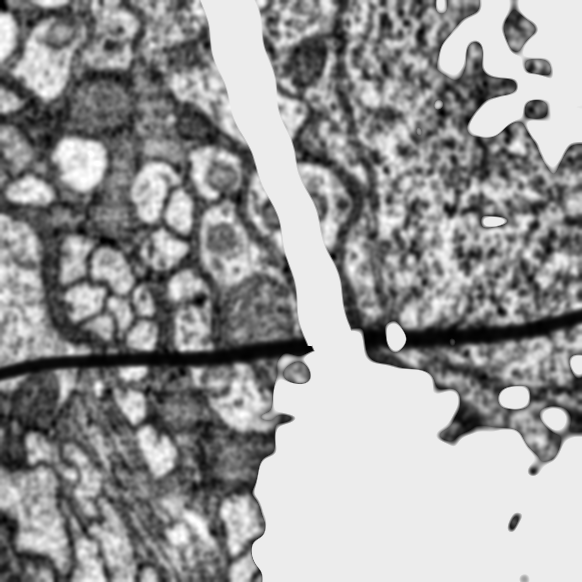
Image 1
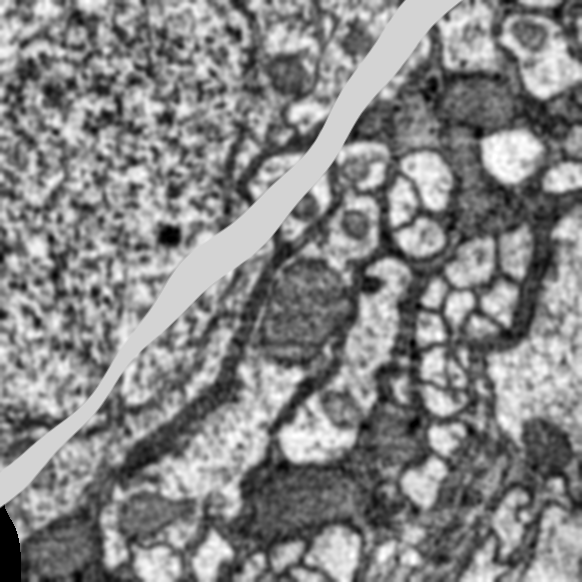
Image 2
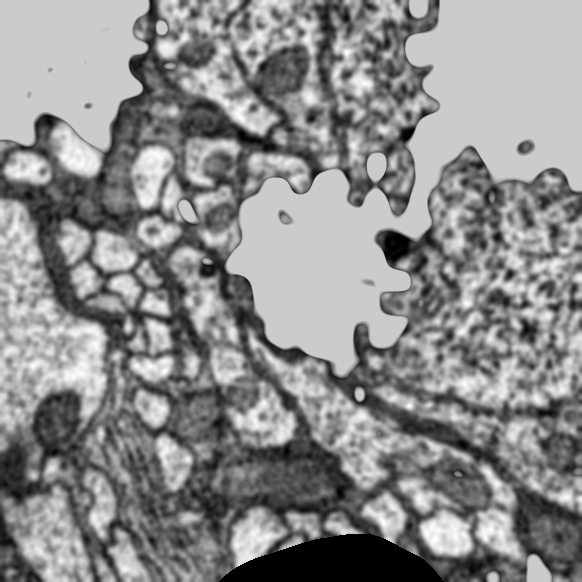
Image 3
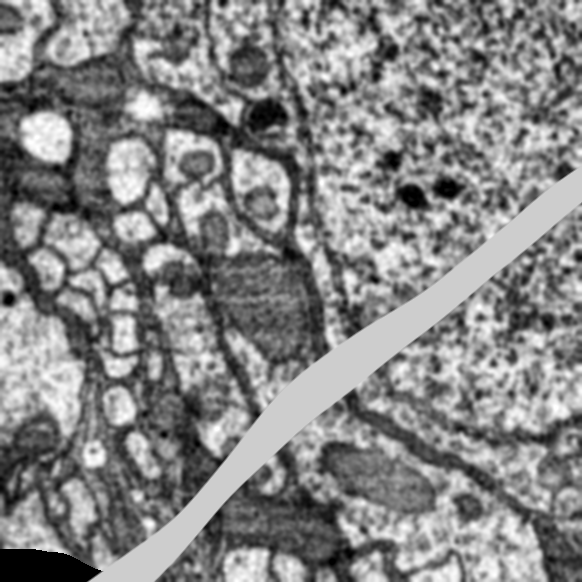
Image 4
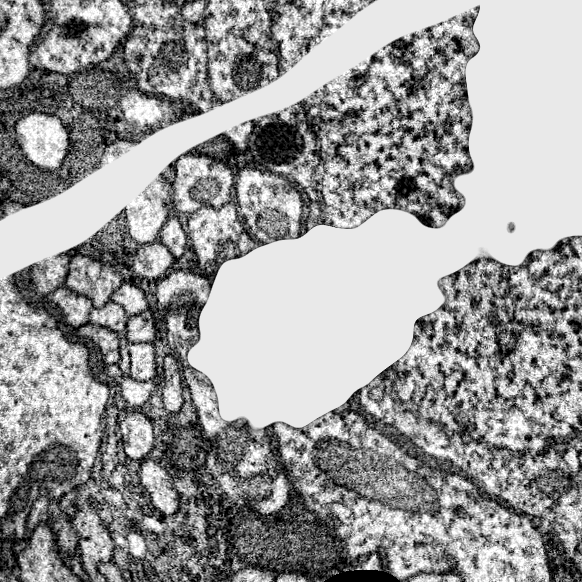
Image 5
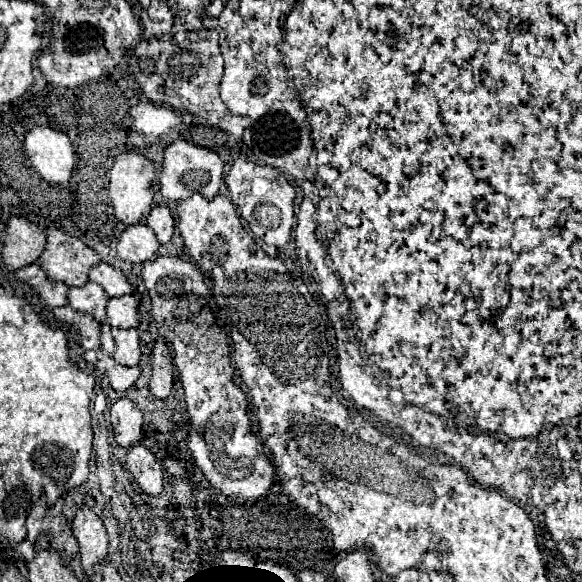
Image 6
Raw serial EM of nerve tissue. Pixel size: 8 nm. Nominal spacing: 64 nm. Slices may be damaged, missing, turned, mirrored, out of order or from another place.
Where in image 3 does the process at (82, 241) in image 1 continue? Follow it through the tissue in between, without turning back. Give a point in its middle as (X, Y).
(75, 242)

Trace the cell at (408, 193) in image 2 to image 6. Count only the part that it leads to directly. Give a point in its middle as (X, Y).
(160, 219)

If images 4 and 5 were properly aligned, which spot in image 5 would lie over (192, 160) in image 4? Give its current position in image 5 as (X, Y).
(206, 184)

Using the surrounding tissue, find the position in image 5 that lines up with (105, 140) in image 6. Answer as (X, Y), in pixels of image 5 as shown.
(93, 128)

